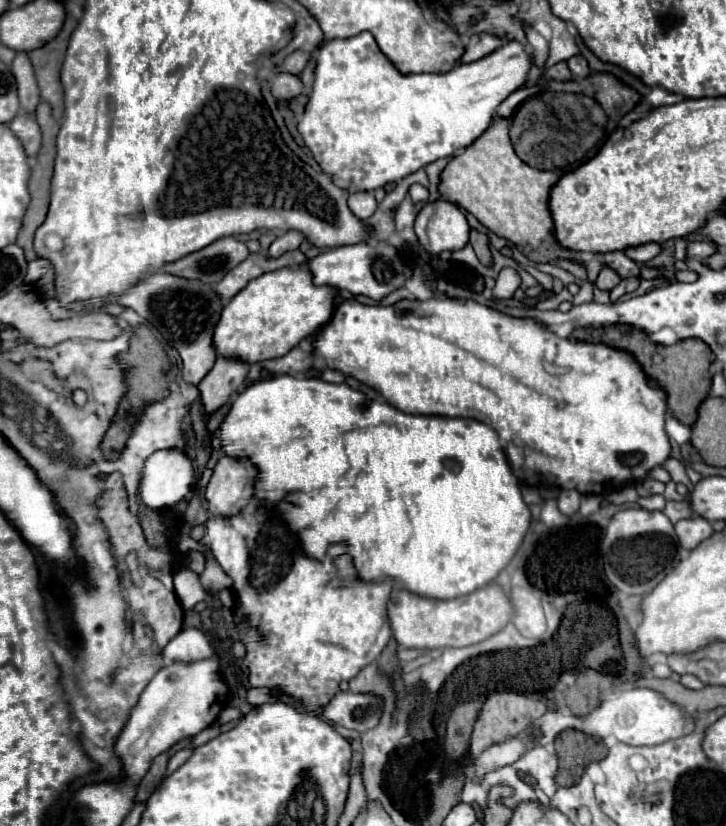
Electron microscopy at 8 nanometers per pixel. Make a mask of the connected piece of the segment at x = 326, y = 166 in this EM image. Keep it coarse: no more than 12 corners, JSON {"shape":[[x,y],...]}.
{"shape":[[373,34],[323,42],[297,130],[373,192],[477,140],[533,54],[403,76]]}

